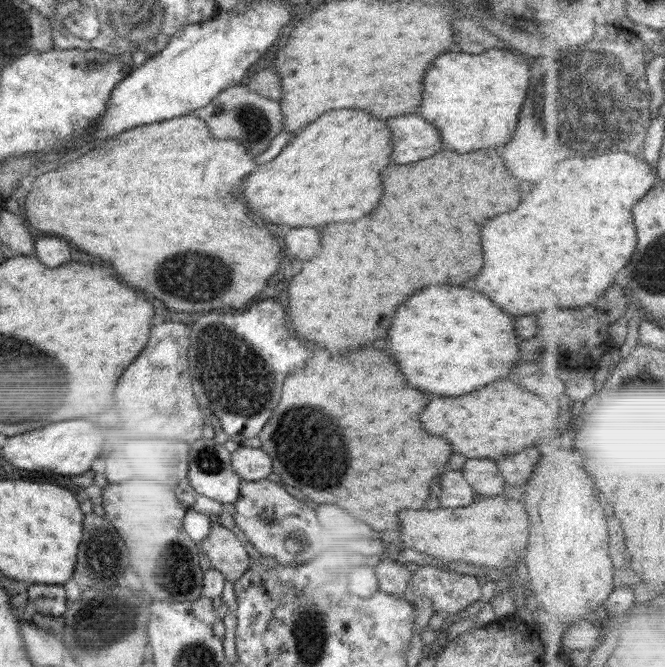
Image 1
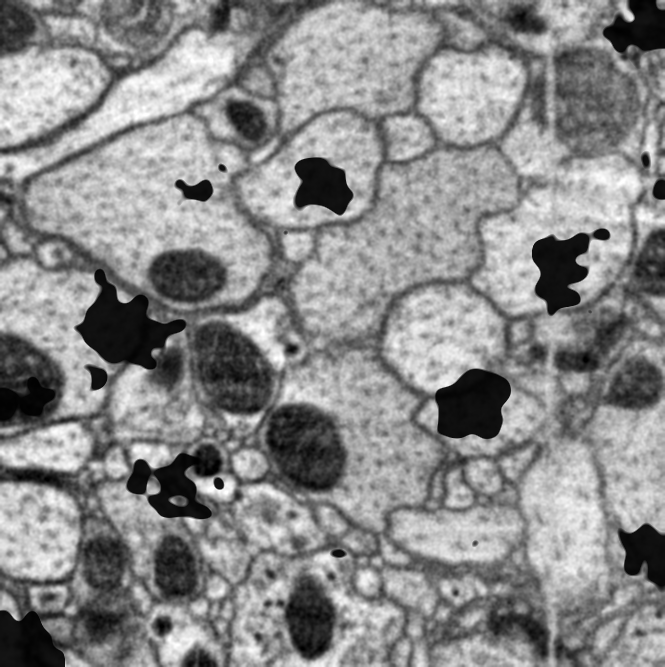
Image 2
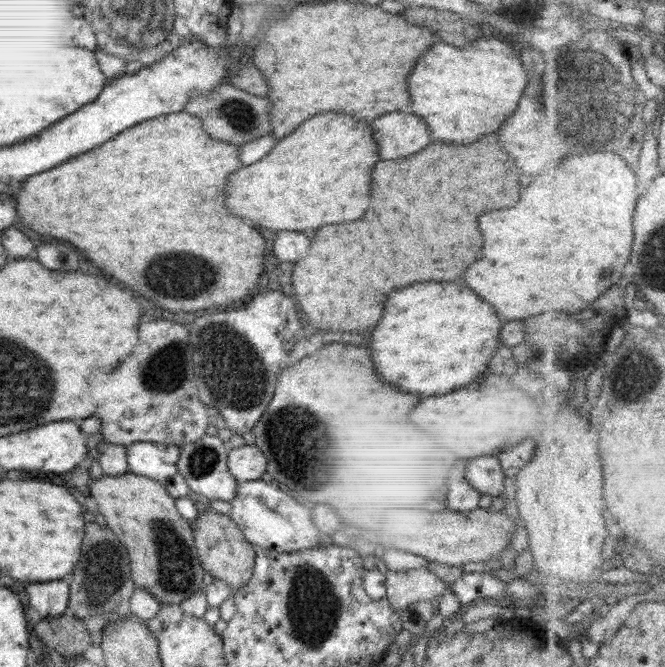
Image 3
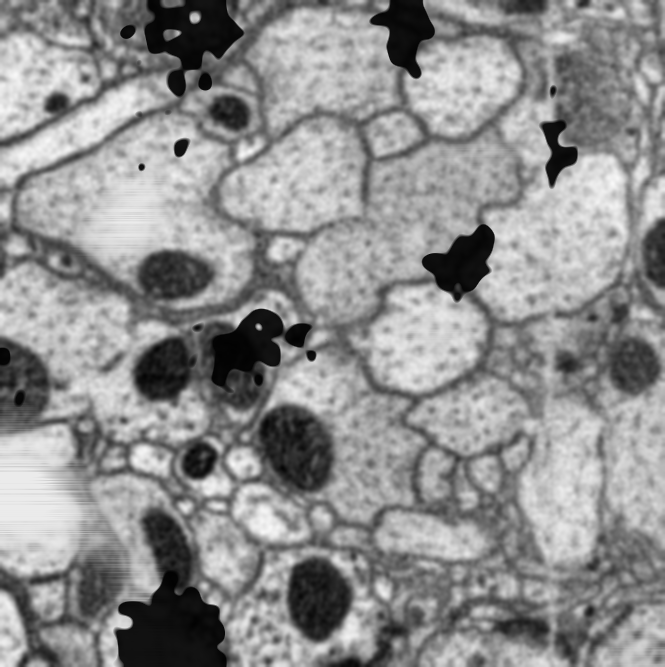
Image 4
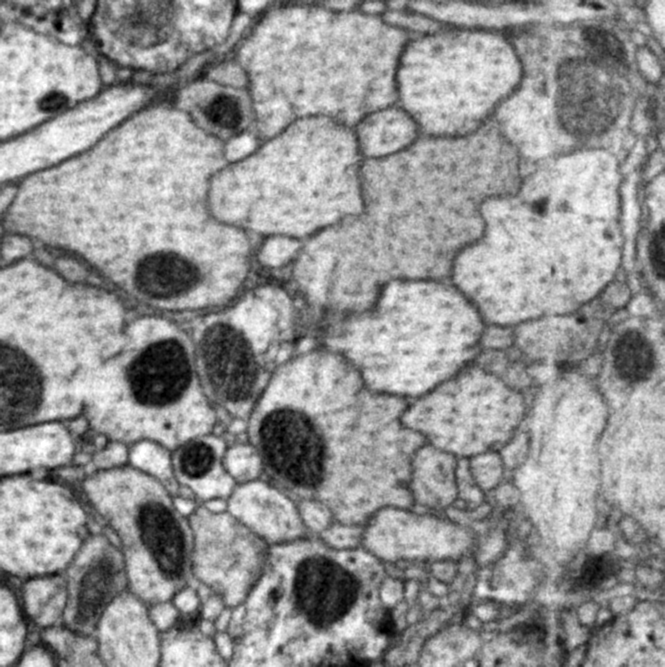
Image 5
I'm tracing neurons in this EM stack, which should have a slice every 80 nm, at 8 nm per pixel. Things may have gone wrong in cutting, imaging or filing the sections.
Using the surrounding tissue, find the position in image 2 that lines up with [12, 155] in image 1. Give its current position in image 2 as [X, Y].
[12, 155]

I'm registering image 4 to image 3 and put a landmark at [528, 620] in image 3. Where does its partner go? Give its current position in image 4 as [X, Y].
[528, 620]

